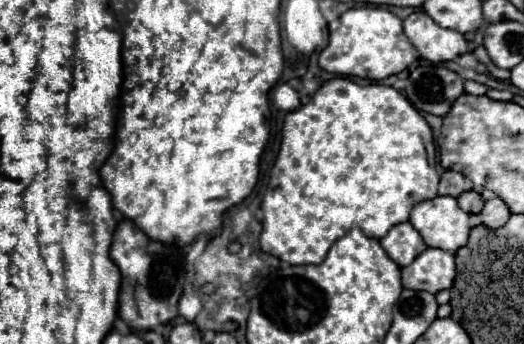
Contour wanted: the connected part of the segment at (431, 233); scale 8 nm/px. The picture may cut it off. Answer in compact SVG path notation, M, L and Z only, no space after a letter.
M436 196L412 208L410 224L422 234L426 246L454 254L468 242L470 230L479 221L477 214L464 212L456 198Z

